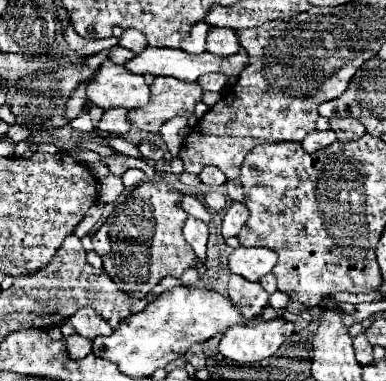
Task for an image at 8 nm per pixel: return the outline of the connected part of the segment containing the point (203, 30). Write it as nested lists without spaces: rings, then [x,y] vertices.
[[[198,22],[198,26],[192,28],[192,34],[180,44],[180,50],[186,50],[190,54],[202,54],[206,50],[206,34],[212,26],[206,26],[206,22]]]

